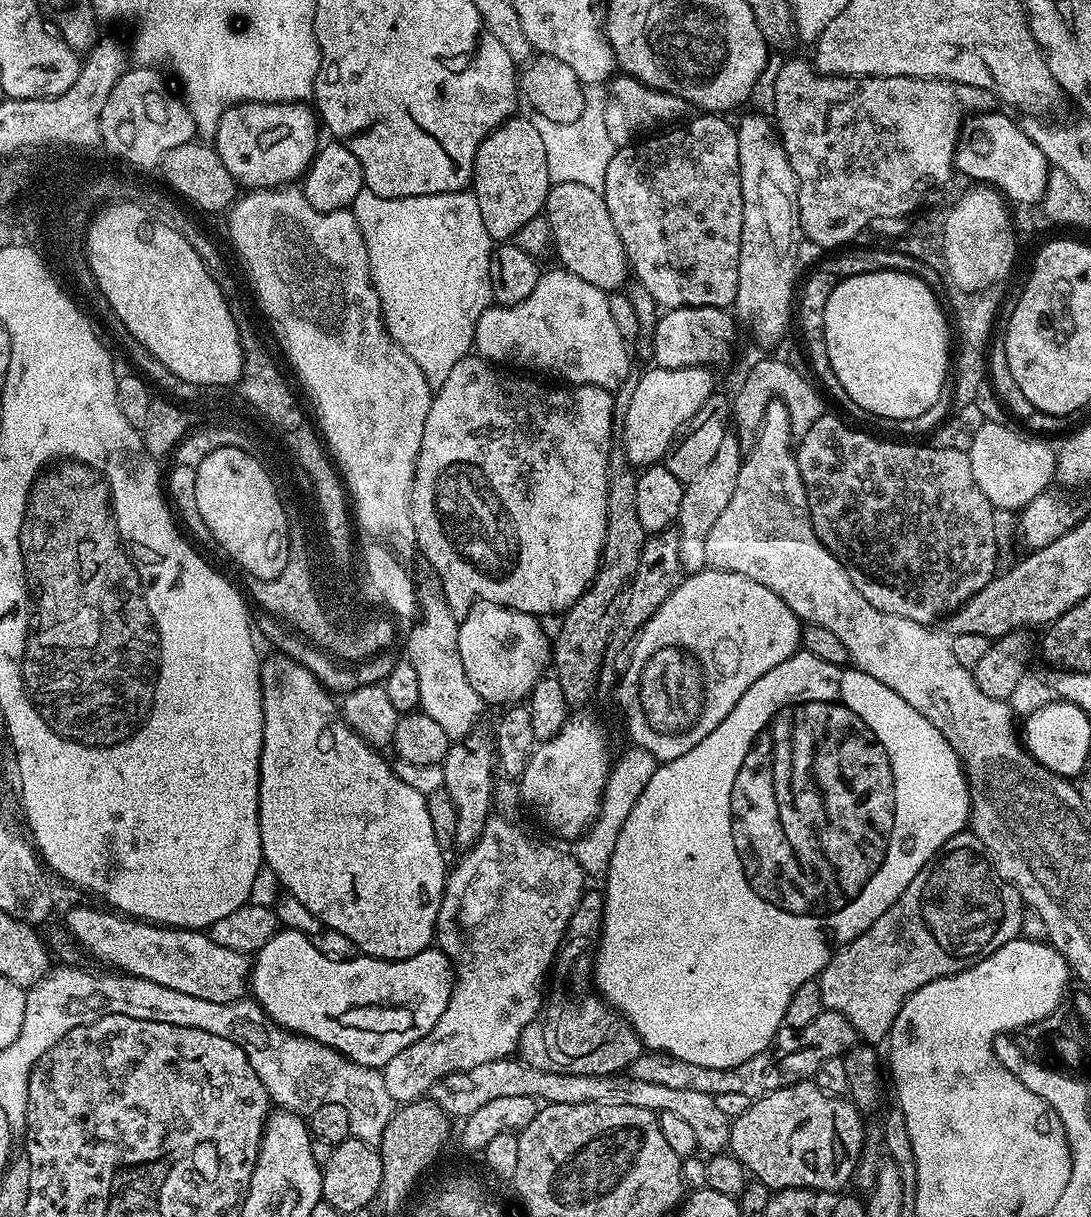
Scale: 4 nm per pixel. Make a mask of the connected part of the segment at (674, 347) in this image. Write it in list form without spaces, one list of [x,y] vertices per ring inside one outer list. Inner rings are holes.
[[[714,306],[669,308],[661,315],[652,335],[651,359],[657,368],[703,368],[716,366],[732,352],[737,321],[731,311]]]

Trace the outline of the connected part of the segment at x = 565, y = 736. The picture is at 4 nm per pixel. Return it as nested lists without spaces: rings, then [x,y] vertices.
[[[584,714],[569,715],[568,720],[554,734],[554,738],[543,741],[532,753],[530,762],[524,773],[518,778],[518,796],[524,800],[540,815],[540,820],[552,832],[565,836],[568,842],[583,837],[596,821],[596,815],[600,812],[600,803],[604,797],[604,787],[608,781],[610,771],[610,758],[608,760],[608,740],[604,737],[602,729],[596,725],[592,716],[580,716]]]

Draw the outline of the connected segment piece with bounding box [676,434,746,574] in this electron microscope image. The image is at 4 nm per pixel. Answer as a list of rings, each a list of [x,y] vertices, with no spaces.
[[[730,434],[722,438],[719,449],[714,453],[714,459],[706,465],[706,470],[690,477],[684,484],[682,494],[682,510],[678,510],[676,524],[680,538],[678,540],[681,570],[684,574],[702,572],[709,567],[706,558],[706,537],[710,534],[714,522],[718,522],[722,510],[734,495],[734,486],[738,486],[738,470],[742,470],[742,462],[746,455],[745,445],[741,444],[739,435]]]

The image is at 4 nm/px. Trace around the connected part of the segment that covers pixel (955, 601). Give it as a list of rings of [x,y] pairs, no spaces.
[[[825,414],[818,418],[818,422],[814,422],[814,426],[810,426],[810,430],[806,430],[804,436],[799,437],[798,443],[795,445],[796,461],[798,462],[798,470],[802,474],[802,482],[806,486],[806,498],[810,506],[810,518],[814,530],[818,534],[818,538],[822,542],[822,546],[826,546],[826,550],[830,550],[830,554],[834,554],[834,558],[838,558],[838,562],[842,562],[842,566],[846,570],[846,574],[850,574],[850,582],[854,582],[854,586],[858,586],[858,594],[862,594],[862,598],[866,598],[866,602],[870,602],[870,606],[874,606],[874,610],[882,610],[886,614],[898,614],[898,618],[910,618],[910,622],[918,622],[925,626],[935,625],[941,618],[953,613],[957,608],[967,602],[970,598],[974,598],[974,594],[978,594],[978,590],[982,590],[982,586],[986,586],[997,575],[996,568],[996,549],[998,543],[994,532],[994,509],[992,503],[986,498],[986,494],[982,494],[982,490],[978,486],[978,482],[974,482],[974,470],[970,466],[970,458],[966,452],[958,450],[942,450],[941,448],[933,448],[927,443],[924,444],[895,444],[892,440],[879,440],[876,436],[871,436],[868,432],[859,432],[856,428],[851,428],[848,424],[843,424],[836,416]]]

